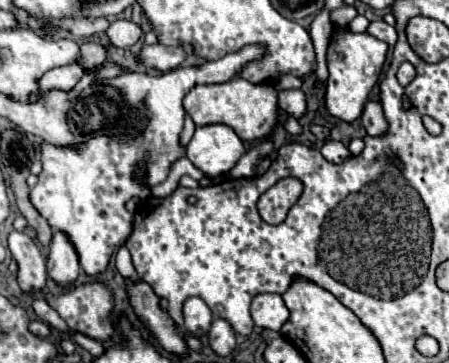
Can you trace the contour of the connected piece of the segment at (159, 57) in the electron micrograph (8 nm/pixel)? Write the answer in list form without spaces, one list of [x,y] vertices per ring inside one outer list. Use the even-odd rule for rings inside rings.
[[[164,44],[144,46],[140,50],[140,60],[150,68],[168,72],[178,68],[186,60],[186,50],[182,46],[164,46]]]

